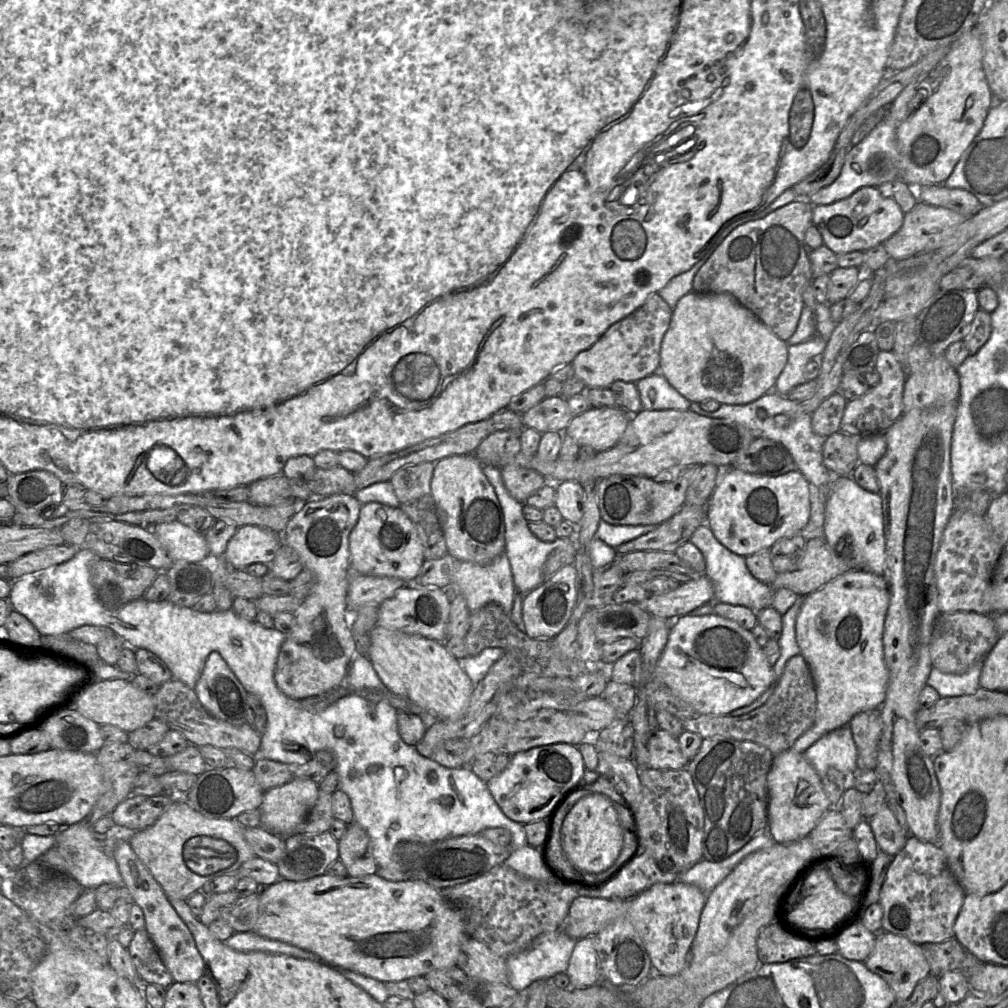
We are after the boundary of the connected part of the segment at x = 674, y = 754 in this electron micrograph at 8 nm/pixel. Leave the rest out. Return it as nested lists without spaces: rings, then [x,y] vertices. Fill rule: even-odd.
[[[657,728],[647,742],[648,768],[681,769],[689,760],[683,755],[678,738]]]

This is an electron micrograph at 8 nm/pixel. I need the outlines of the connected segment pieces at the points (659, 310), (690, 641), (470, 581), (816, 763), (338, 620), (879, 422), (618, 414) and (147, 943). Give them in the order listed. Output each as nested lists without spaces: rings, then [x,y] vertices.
[[[652,294],[627,317],[611,325],[590,348],[579,352],[572,365],[575,374],[587,388],[609,388],[616,380],[638,382],[659,371],[661,344],[669,328],[673,309],[659,296]]]
[[[716,613],[706,615],[682,615],[675,619],[670,629],[667,644],[655,665],[654,677],[655,680],[659,680],[666,685],[674,695],[689,703],[700,715],[729,715],[731,711],[751,704],[775,681],[773,667],[768,663],[763,647],[757,643],[752,631]]]
[[[502,553],[487,565],[479,565],[470,561],[456,560],[452,574],[452,584],[461,593],[470,610],[476,611],[484,605],[495,602],[510,615],[517,590],[514,586],[511,565],[506,553]]]
[[[849,725],[826,733],[803,754],[821,779],[830,767],[834,767],[845,774],[845,790],[854,787],[858,750]]]
[[[336,494],[321,499],[313,499],[301,505],[290,518],[282,533],[282,542],[291,546],[300,556],[304,569],[315,576],[315,584],[310,593],[294,612],[295,625],[286,634],[281,645],[274,680],[277,687],[288,697],[302,700],[329,691],[346,679],[348,670],[358,653],[351,630],[351,617],[347,607],[350,567],[349,535],[356,525],[362,504],[351,494]]]
[[[879,351],[875,369],[880,375],[879,384],[860,398],[847,402],[840,424],[841,432],[859,438],[884,433],[904,413],[903,392],[907,375],[893,352]]]
[[[592,407],[575,415],[568,424],[566,433],[580,446],[589,445],[597,452],[614,447],[623,436],[631,416],[621,407]]]
[[[144,928],[134,932],[127,950],[144,984],[159,984],[168,988],[174,982]]]

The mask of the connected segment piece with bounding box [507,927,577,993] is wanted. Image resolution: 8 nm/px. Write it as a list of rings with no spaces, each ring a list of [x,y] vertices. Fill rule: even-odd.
[[[561,927],[558,932],[541,935],[526,950],[510,955],[508,985],[524,993],[534,981],[566,972],[576,941]]]

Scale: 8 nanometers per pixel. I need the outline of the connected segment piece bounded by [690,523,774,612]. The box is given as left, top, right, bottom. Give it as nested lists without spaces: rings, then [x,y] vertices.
[[[704,523],[692,534],[690,541],[702,552],[706,561],[705,575],[714,585],[714,601],[724,602],[733,605],[747,606],[755,612],[771,606],[774,589],[758,579],[749,571],[745,557],[738,555],[723,544],[714,536],[710,527]]]

